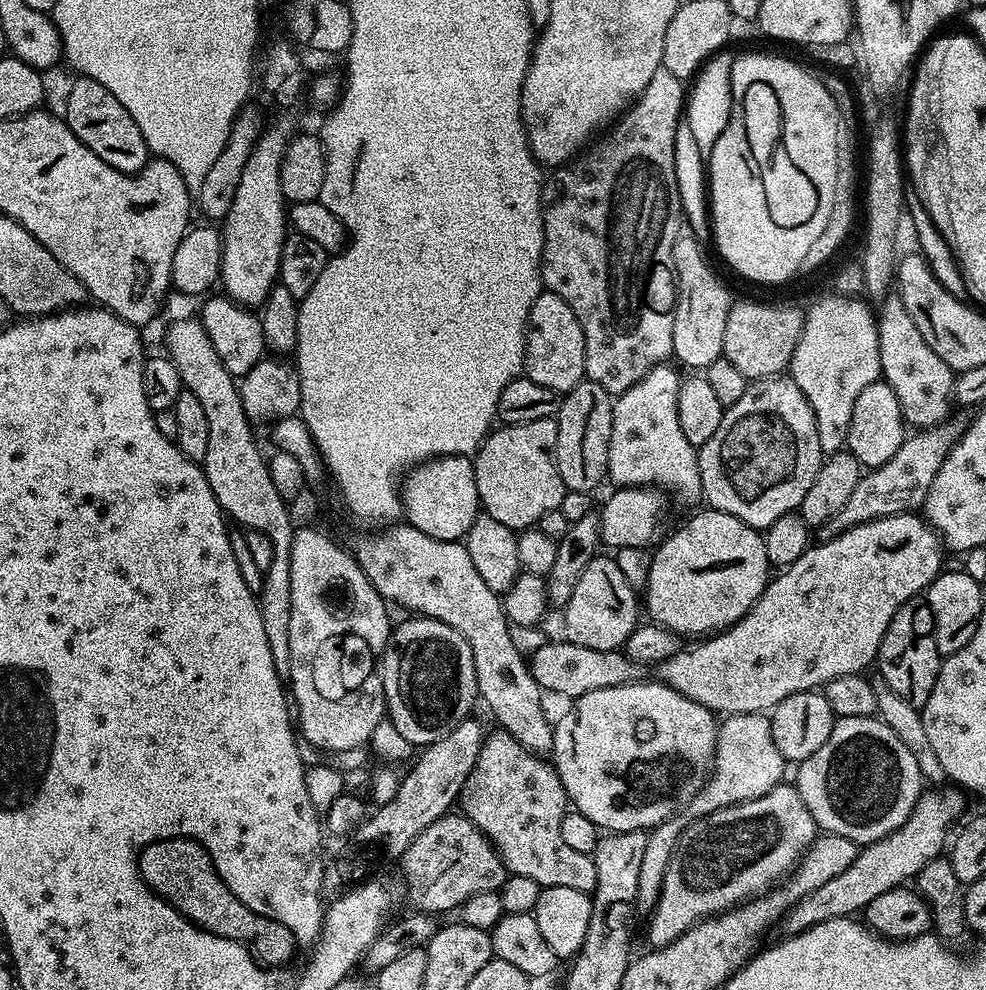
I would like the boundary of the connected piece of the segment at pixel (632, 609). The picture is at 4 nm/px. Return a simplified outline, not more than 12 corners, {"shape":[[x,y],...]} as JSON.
{"shape":[[611,555],[582,570],[562,610],[563,635],[623,649],[638,592]]}

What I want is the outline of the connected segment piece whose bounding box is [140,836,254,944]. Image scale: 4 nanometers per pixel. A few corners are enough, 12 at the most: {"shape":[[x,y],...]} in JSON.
{"shape":[[197,840],[140,852],[140,877],[212,936],[250,940],[250,910]]}

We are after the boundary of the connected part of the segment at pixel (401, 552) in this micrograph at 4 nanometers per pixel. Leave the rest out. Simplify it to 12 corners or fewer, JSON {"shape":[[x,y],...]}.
{"shape":[[396,522],[354,547],[393,605],[456,628],[503,731],[553,721],[501,597],[463,543]]}

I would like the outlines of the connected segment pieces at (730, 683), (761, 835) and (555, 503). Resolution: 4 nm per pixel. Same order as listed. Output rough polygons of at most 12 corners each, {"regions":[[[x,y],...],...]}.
{"regions":[[[916,512],[773,575],[731,628],[655,665],[713,714],[877,663],[939,576]],[[791,783],[691,821],[653,949],[792,875],[818,829]],[[553,418],[489,431],[483,515],[527,530],[560,507]]]}

